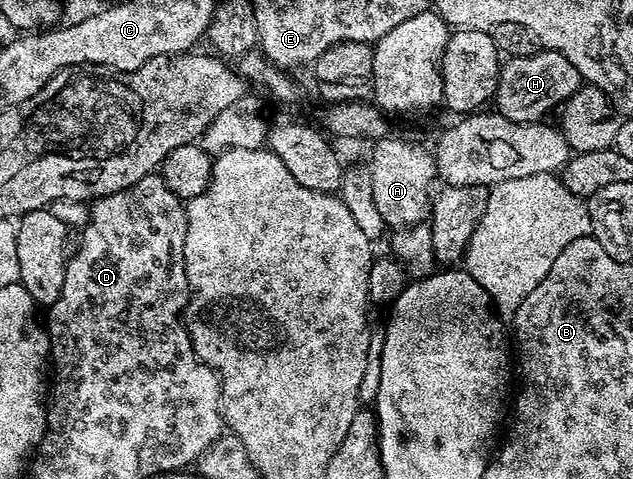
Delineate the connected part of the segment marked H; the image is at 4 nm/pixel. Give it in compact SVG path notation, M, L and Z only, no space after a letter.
M540 50L534 56L513 56L506 59L501 66L497 79L495 97L496 111L503 116L516 118L521 124L541 122L549 111L560 109L566 100L571 98L583 86L579 70L563 58L563 54L552 50Z

